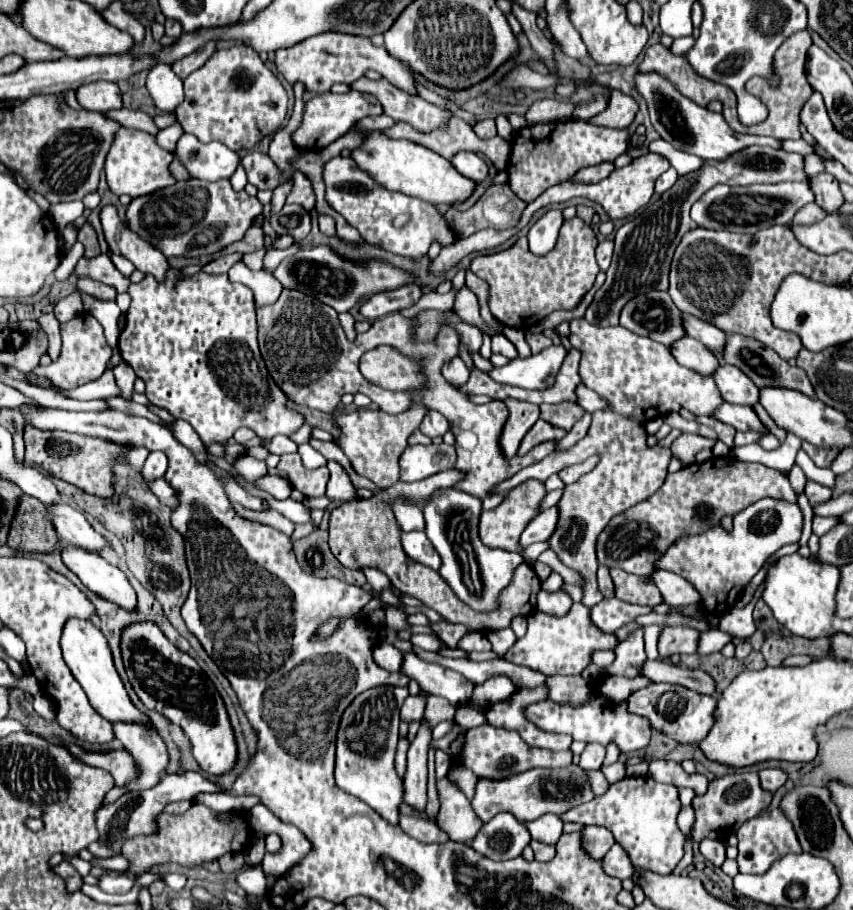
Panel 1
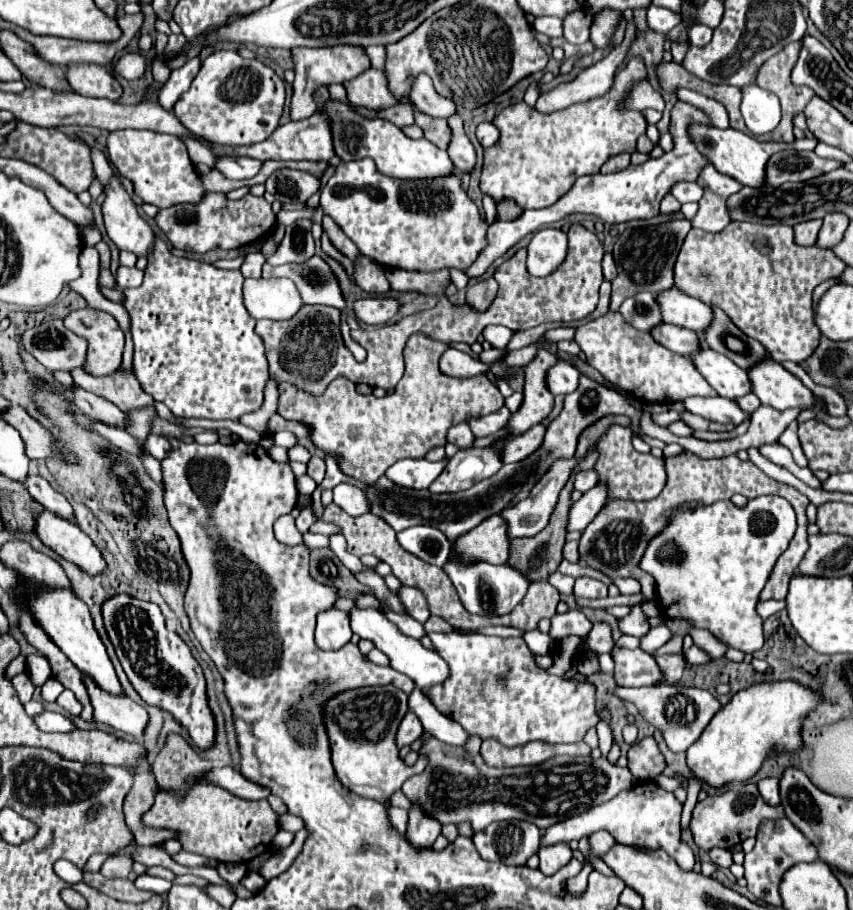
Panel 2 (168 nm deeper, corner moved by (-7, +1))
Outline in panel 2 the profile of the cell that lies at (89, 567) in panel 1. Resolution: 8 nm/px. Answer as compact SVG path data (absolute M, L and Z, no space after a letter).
M43 510L35 520L37 538L45 546L55 550L61 558L77 564L81 570L89 574L99 574L105 568L101 552L75 522L55 516L47 510Z

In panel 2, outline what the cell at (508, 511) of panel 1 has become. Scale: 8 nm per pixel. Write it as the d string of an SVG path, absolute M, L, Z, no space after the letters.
M491 516L471 532L459 536L453 542L453 554L449 554L449 560L457 560L461 564L475 564L475 562L507 564L507 558L509 558L509 538L507 526L501 516Z

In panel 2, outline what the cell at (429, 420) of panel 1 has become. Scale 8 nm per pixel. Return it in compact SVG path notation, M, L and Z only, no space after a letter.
M457 424L457 426L449 428L447 438L449 438L449 442L457 444L457 446L463 448L463 450L465 450L465 448L471 448L473 442L475 442L475 436L473 436L473 432L471 432L471 428L469 428L467 424Z

